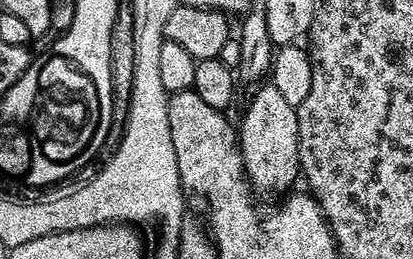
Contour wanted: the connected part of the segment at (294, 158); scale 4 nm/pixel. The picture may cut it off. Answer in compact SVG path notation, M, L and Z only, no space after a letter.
M271 82L262 83L254 92L257 93L250 98L249 105L245 108L245 117L239 123L239 143L245 163L245 175L258 193L285 194L299 180L301 167L297 109L291 106L291 102L284 100L283 94L279 94L279 90L275 90Z

